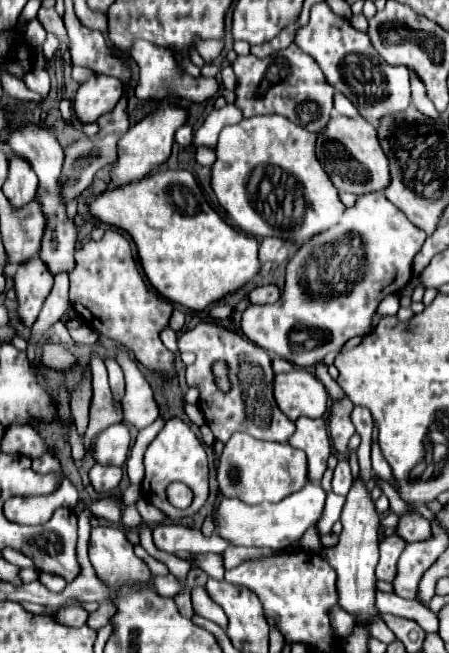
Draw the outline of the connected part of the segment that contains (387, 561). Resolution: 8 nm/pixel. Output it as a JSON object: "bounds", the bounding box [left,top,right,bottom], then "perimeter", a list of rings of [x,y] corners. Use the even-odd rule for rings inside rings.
{"bounds":[376,535,408,583],"perimeter":[[[390,535],[390,537],[384,537],[380,541],[380,561],[378,561],[378,567],[376,567],[378,579],[388,581],[388,583],[394,579],[394,569],[396,569],[398,557],[400,557],[400,553],[406,545],[408,543],[404,539],[400,539],[398,535]]]}

